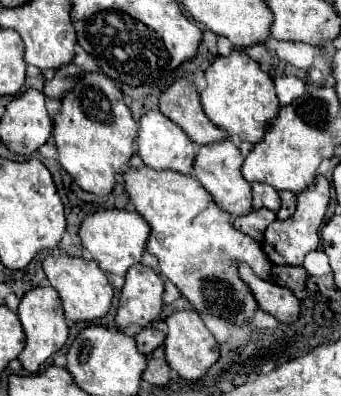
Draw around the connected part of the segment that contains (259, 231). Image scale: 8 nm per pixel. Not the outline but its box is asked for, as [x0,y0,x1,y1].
[234,208,276,242]

